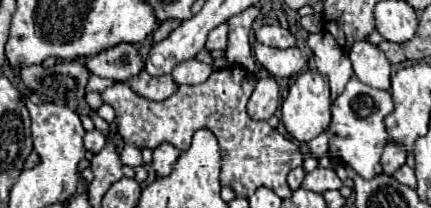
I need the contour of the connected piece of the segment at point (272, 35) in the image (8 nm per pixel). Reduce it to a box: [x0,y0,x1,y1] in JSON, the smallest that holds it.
[257,25,297,49]

